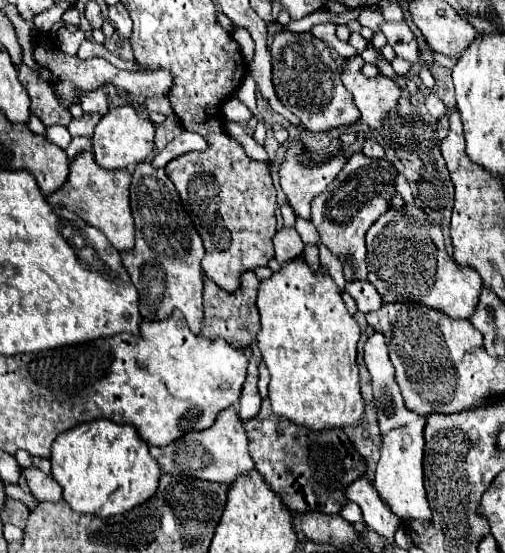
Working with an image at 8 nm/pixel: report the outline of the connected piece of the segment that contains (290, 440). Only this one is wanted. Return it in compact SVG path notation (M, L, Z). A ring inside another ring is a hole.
M268 397L262 401L258 415L242 419L242 425L248 435L248 451L256 469L282 499L288 499L294 515L340 515L342 507L348 503L346 487L360 479L368 469L364 457L354 449L344 429L332 427L314 433L276 415Z

